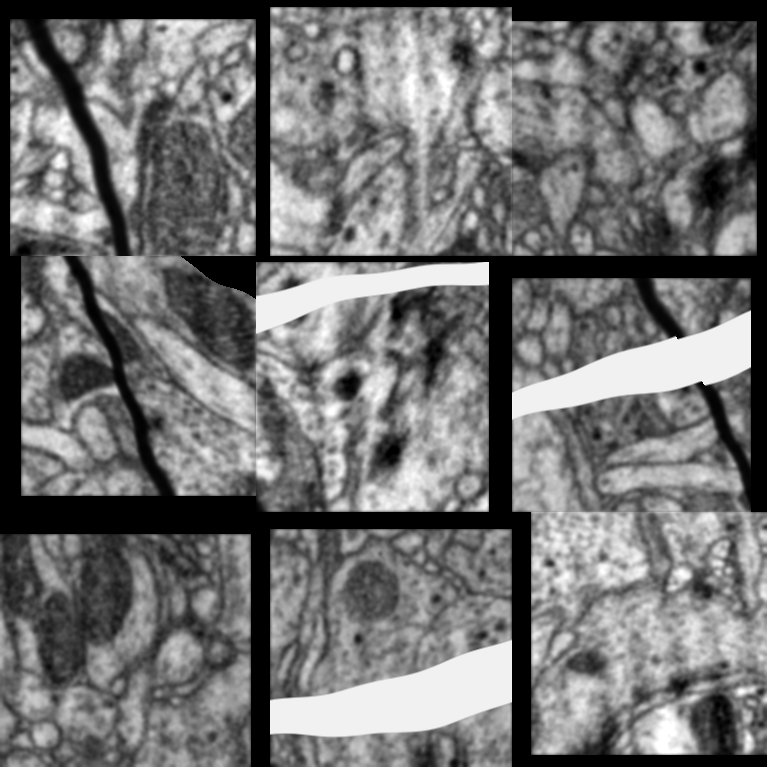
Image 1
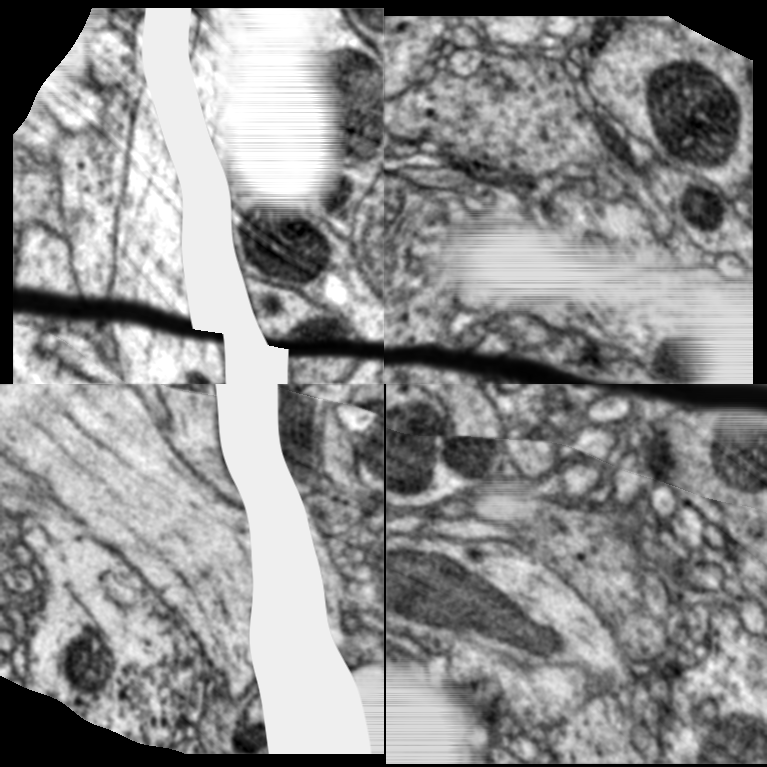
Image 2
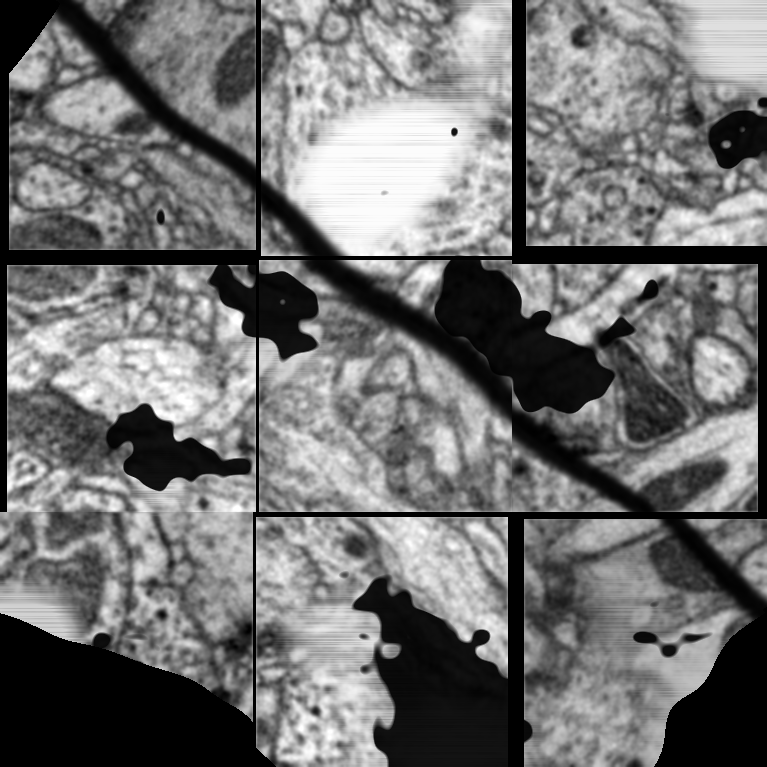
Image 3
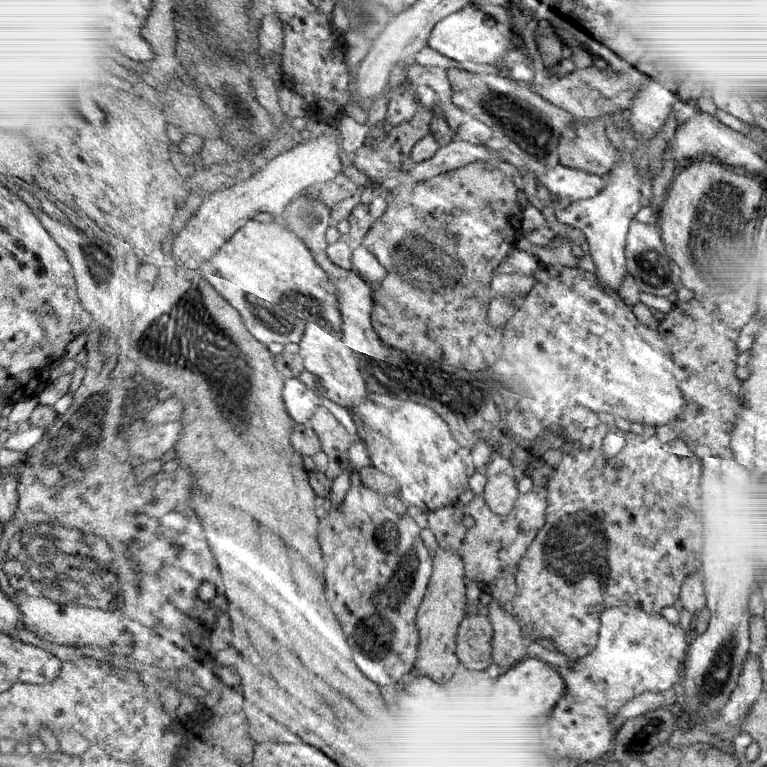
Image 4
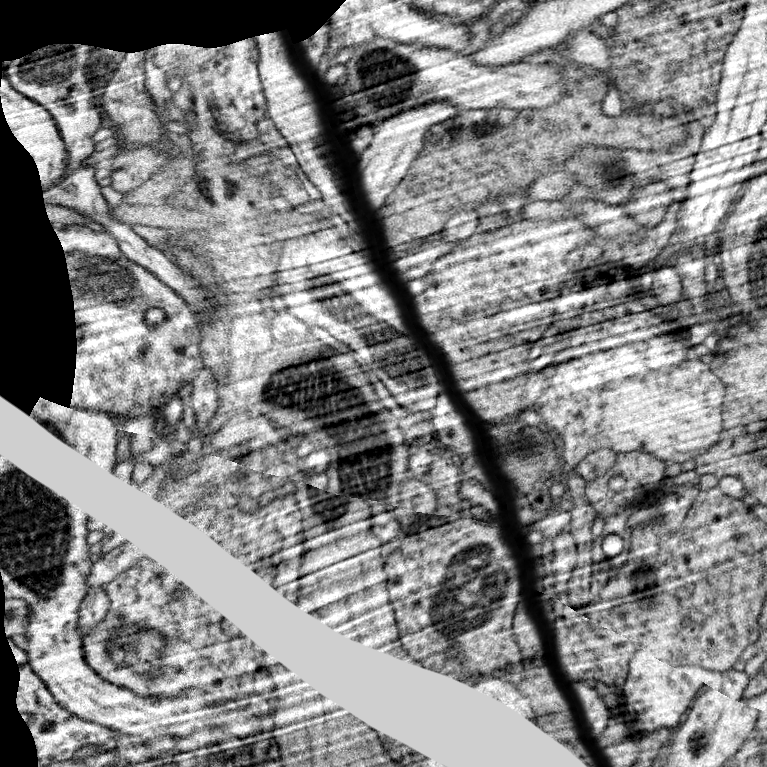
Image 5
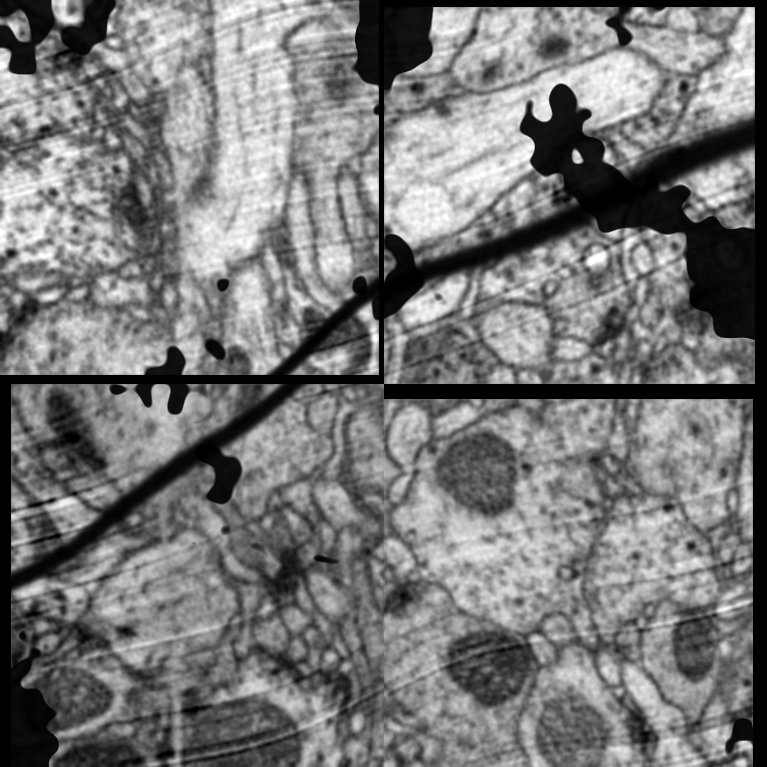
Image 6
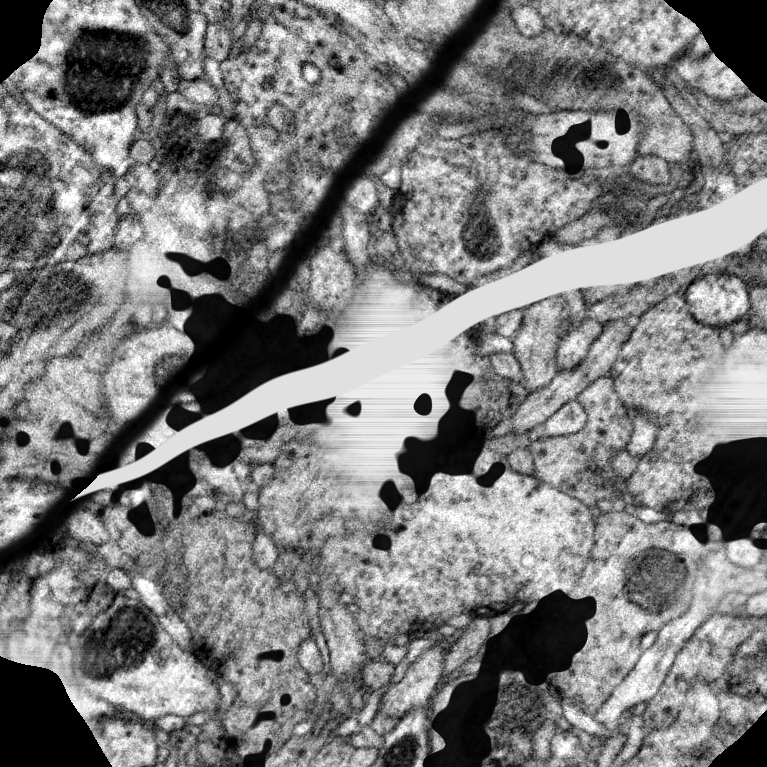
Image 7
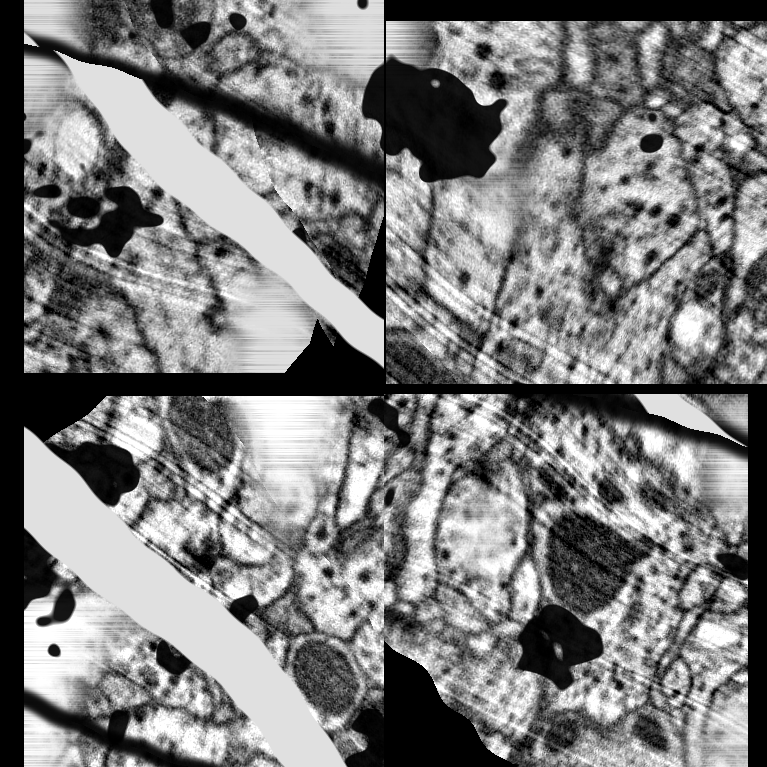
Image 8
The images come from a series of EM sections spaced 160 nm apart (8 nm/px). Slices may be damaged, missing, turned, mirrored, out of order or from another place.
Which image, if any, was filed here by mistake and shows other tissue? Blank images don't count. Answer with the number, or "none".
8

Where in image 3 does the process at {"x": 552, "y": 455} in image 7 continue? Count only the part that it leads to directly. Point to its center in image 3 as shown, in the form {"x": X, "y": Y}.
{"x": 605, "y": 241}

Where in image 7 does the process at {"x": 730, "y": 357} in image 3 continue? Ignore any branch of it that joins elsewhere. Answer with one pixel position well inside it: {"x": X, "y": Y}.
{"x": 719, "y": 300}

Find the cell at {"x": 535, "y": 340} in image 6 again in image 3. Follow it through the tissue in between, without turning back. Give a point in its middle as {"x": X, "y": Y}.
{"x": 528, "y": 277}

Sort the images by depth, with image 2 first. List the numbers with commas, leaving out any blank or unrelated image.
2, 6, 3, 1, 7, 5, 4

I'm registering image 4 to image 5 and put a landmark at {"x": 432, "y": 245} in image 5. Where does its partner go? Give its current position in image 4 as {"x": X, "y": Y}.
{"x": 386, "y": 181}

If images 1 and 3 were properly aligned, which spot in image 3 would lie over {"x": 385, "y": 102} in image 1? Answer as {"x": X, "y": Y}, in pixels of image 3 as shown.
{"x": 574, "y": 676}

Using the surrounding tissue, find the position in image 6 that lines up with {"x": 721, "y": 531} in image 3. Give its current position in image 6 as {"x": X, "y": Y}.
{"x": 446, "y": 102}

